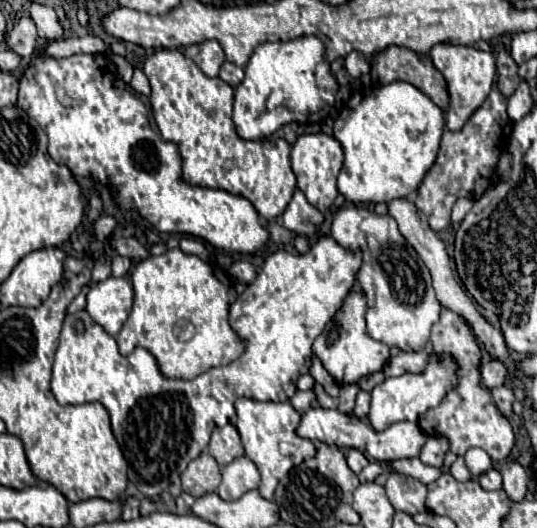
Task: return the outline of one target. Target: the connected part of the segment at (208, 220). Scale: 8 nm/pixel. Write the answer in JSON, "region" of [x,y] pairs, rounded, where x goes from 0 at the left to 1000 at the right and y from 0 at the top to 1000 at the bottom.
{"region":[[[132,104],[121,112],[76,112],[69,108],[35,150],[35,188],[32,199],[47,206],[88,252],[91,259],[91,294],[99,305],[117,309],[132,320],[140,335],[166,335],[177,347],[203,347],[218,358],[218,381],[225,392],[251,392],[266,415],[285,430],[296,430],[304,441],[348,441],[378,449],[397,468],[426,479],[490,479],[501,438],[486,426],[482,403],[471,384],[456,373],[430,369],[412,358],[385,354],[352,354],[337,339],[337,294],[326,271],[300,263],[292,248],[281,244],[274,225],[270,199],[236,169],[214,165],[218,127],[192,104]]]}

